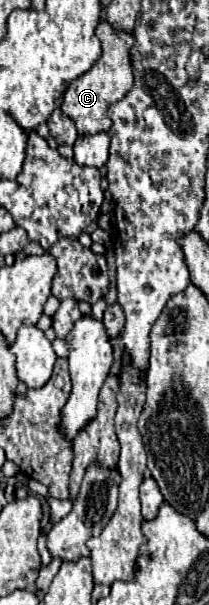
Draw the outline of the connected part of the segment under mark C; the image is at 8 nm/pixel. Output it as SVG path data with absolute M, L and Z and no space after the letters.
M101 21L97 25L95 35L101 41L103 55L87 73L77 77L67 87L65 97L63 97L63 105L61 105L61 111L75 121L75 127L81 135L109 131L109 127L111 127L111 119L107 115L109 105L115 103L115 101L121 101L129 93L129 89L133 87L133 67L131 67L129 49L133 47L135 37L127 31L111 27L107 21Z

